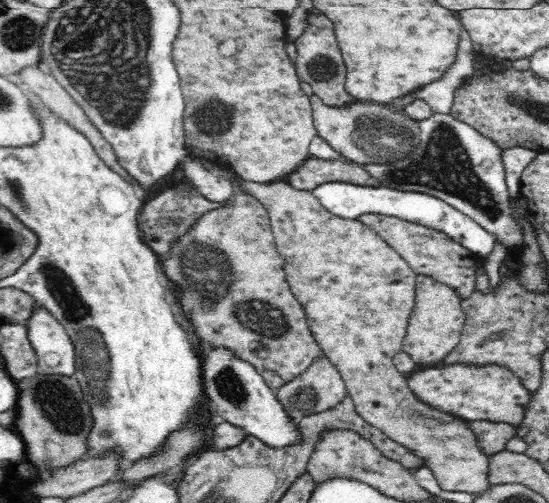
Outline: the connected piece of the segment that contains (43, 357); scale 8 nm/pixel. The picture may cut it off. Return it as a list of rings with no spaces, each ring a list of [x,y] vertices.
[[[36,306],[25,320],[25,327],[37,354],[39,373],[74,376],[74,345],[63,324],[46,307]]]

